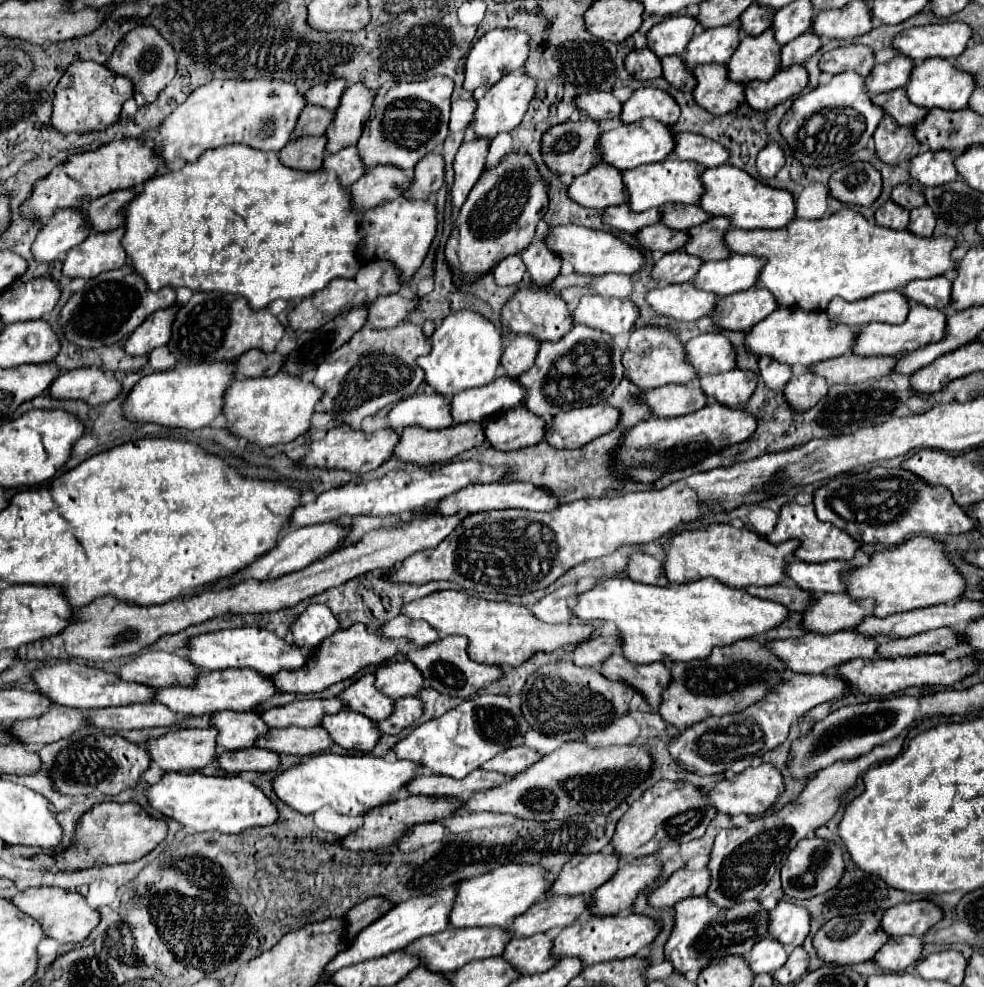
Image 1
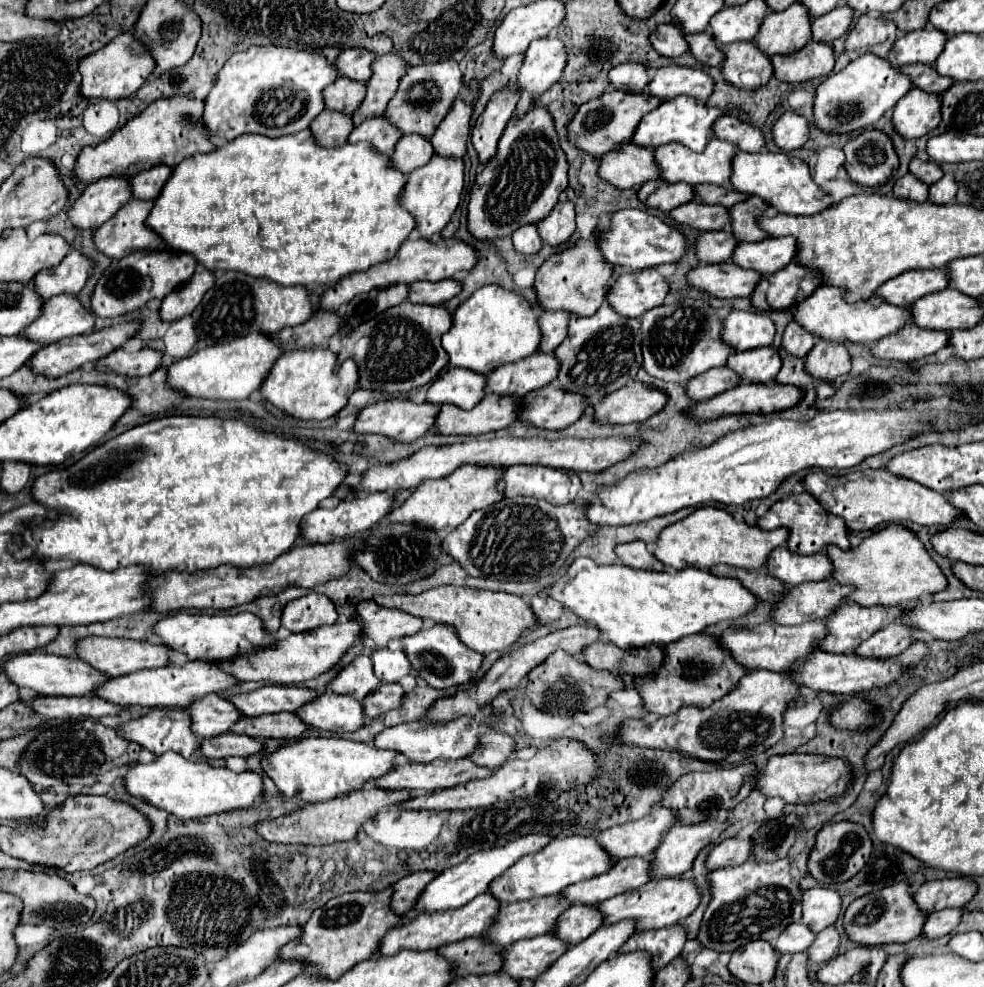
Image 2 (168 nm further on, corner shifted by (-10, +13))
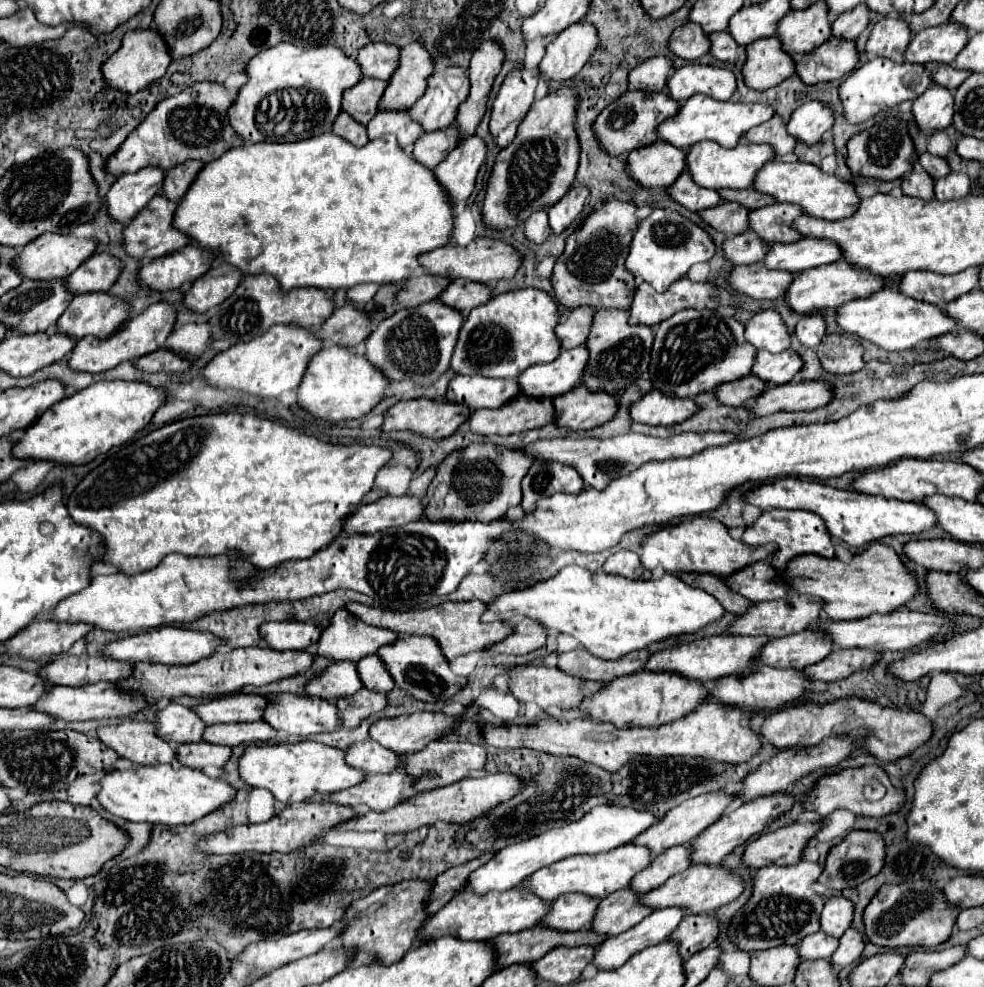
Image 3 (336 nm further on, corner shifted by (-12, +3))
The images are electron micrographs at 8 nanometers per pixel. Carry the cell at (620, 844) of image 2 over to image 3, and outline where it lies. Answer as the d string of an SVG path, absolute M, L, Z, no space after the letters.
M711 791L711 793L697 795L693 799L687 799L685 803L673 807L665 815L665 819L661 819L661 823L657 823L657 827L651 827L649 831L645 831L645 835L641 835L641 839L635 839L633 843L641 843L641 845L649 847L653 851L653 855L659 855L661 851L667 851L673 845L689 843L695 837L699 837L701 831L705 831L709 825L713 825L735 801L737 801L737 795L727 793L727 791Z

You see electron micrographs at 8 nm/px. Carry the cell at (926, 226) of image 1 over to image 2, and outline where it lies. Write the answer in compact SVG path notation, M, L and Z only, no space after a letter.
M945 175L941 181L937 181L935 185L929 187L929 203L933 205L947 205L947 203L953 203L955 199L955 177L951 175Z

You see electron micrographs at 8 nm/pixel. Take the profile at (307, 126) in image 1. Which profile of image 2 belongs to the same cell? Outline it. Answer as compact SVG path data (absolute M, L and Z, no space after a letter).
M339 77L323 91L325 109L333 109L345 115L351 115L365 97L365 83L363 81L347 81Z

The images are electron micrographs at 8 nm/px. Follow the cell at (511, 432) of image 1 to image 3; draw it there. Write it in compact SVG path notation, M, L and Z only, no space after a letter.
M585 385L553 399L555 423L573 431L587 431L615 417L621 393L589 391Z

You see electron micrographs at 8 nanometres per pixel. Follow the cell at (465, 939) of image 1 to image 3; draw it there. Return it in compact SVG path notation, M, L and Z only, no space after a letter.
M577 893L559 895L559 899L551 903L551 909L547 917L541 921L541 925L559 931L587 929L593 923L597 905L599 901L589 895L577 895Z

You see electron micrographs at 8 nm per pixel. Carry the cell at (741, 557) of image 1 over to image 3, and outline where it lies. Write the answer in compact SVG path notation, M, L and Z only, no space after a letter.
M693 517L691 521L679 521L675 525L667 525L655 533L651 533L647 539L641 541L643 555L641 563L645 569L653 571L657 567L665 569L667 573L711 573L717 577L731 575L733 571L739 571L741 567L747 567L749 563L763 561L773 555L777 549L773 543L767 547L747 547L743 541L731 539L727 529L709 517Z

